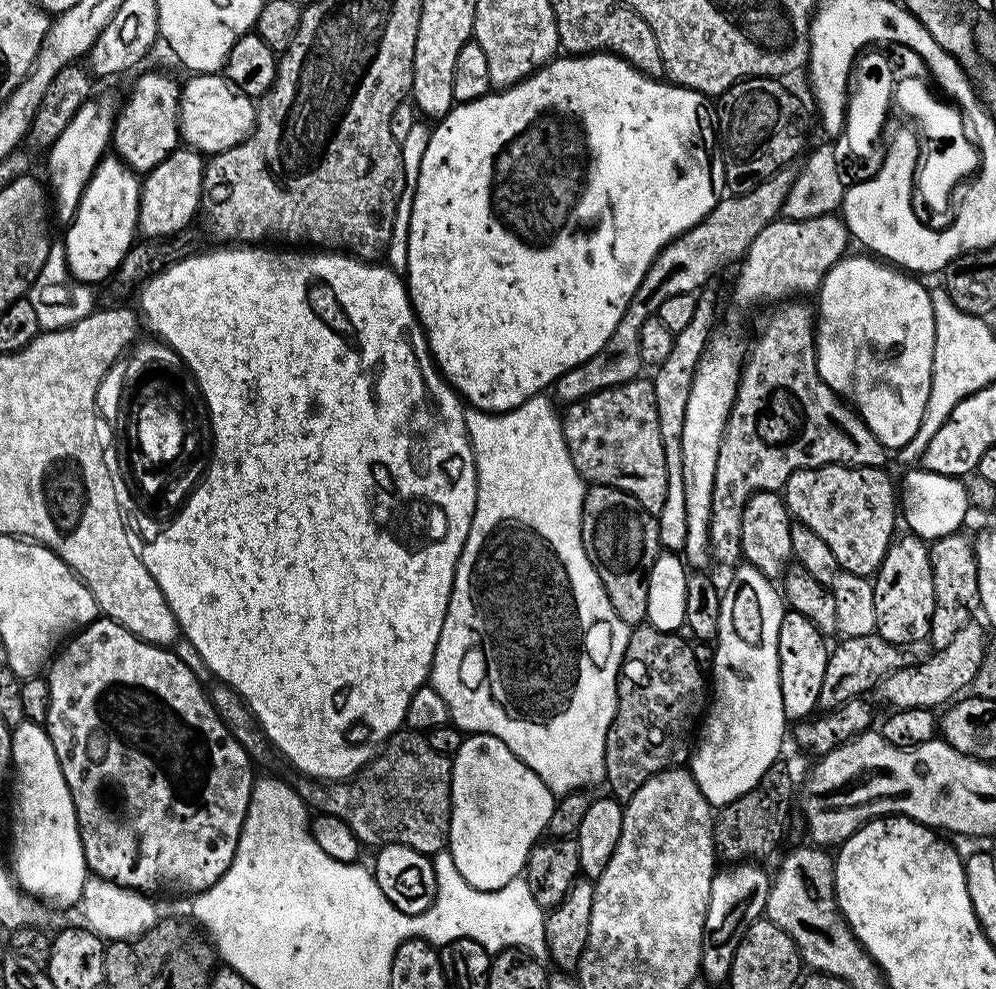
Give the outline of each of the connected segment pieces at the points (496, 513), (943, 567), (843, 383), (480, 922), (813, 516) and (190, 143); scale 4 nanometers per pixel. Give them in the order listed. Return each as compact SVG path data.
M544 394L532 396L520 408L513 408L510 412L484 414L479 417L481 420L468 420L468 438L476 456L476 509L470 522L470 534L456 564L450 602L442 622L440 647L432 659L430 686L440 695L442 702L446 702L448 715L455 727L465 734L485 732L498 736L502 742L506 742L506 746L510 746L518 759L526 762L526 766L530 766L530 770L534 770L534 774L546 782L553 796L561 798L569 792L589 789L590 784L605 783L604 739L616 713L616 679L620 677L620 663L624 660L624 651L628 645L630 625L622 622L614 606L610 606L604 583L584 548L582 514L586 484L581 480L568 453L561 417L552 416L553 401L548 401L546 397Z
M963 531L950 533L930 544L932 573L934 574L934 618L930 622L928 640L933 649L949 646L957 637L958 630L974 620L980 608L978 592L978 562L975 558L973 541L963 536Z
M852 256L849 260L841 258L825 272L818 289L816 361L824 381L855 405L868 429L884 443L885 448L895 450L906 447L919 434L924 411L930 407L934 391L935 326L932 322L923 324L919 310L912 308L912 292L919 290L920 284L916 281L919 279L887 263L872 260L864 256Z
M445 848L432 858L435 866L436 880L442 880L448 892L436 892L433 904L436 908L444 908L444 900L452 896L456 900L456 912L438 924L434 924L434 938L428 943L435 948L441 948L452 941L470 938L478 942L490 954L512 950L527 952L533 959L545 959L548 956L548 947L545 942L545 909L538 906L537 899L525 877L511 879L504 887L496 891L479 891L469 885L454 864L453 856Z
M823 464L821 468L803 468L784 484L782 495L793 521L800 520L807 531L818 534L834 554L845 572L871 577L884 561L885 554L894 539L898 515L898 488L887 476L884 468L854 468L847 464Z
M196 74L192 81L183 85L180 94L180 139L189 148L195 148L201 154L225 152L241 142L252 133L256 124L256 104L241 88L235 88L229 80L220 74Z

